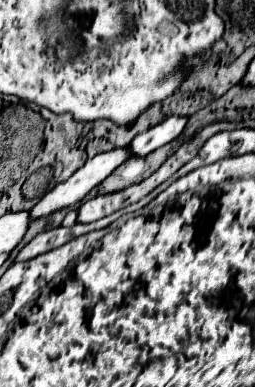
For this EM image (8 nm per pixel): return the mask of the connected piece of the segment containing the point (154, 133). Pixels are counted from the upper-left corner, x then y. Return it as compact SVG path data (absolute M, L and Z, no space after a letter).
M170 116L170 118L166 118L164 122L152 126L150 130L138 134L138 136L128 144L130 156L142 158L142 156L154 152L156 148L160 148L160 146L172 142L174 138L180 136L180 132L182 132L182 128L186 126L186 122L188 122L188 118Z

